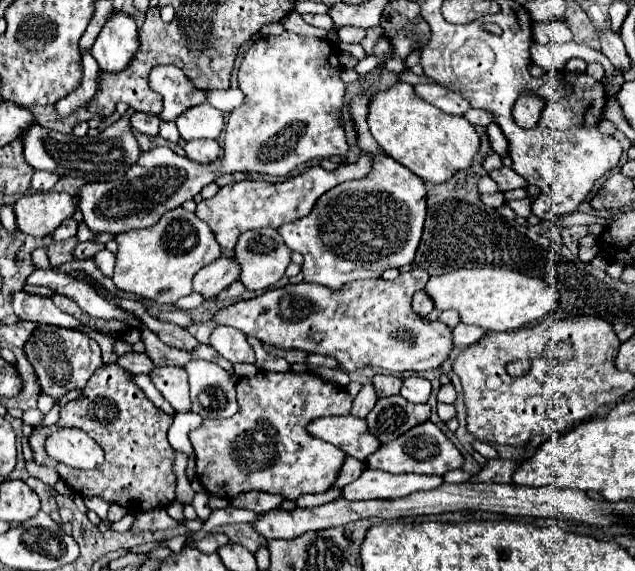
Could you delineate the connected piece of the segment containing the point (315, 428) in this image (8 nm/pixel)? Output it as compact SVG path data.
M323 416L311 422L307 432L341 448L347 456L357 460L365 460L381 446L381 442L369 432L367 422L355 416Z

